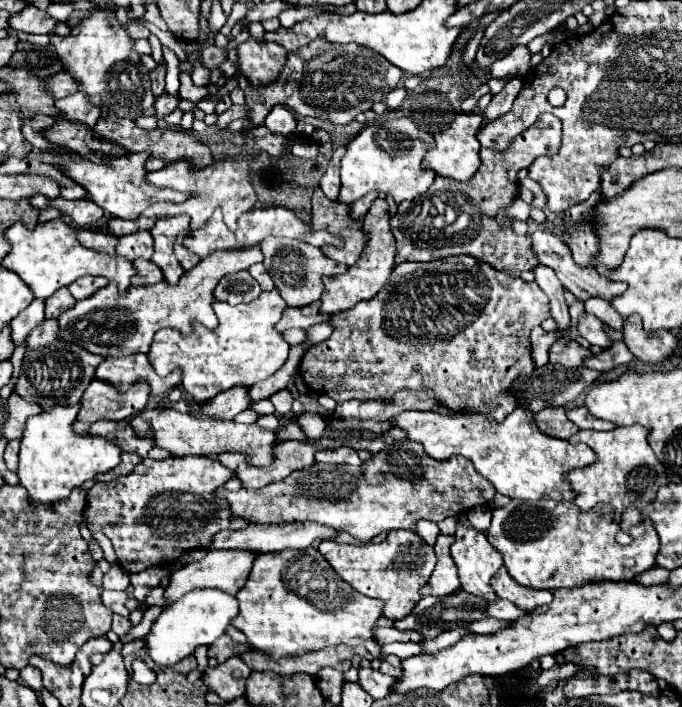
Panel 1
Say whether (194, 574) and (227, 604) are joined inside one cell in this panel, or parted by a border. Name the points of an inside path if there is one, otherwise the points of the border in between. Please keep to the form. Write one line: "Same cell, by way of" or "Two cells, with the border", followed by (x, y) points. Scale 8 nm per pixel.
Two cells, with the border (167, 605), (181, 600), (181, 597), (197, 589), (219, 589), (219, 591), (235, 596)

